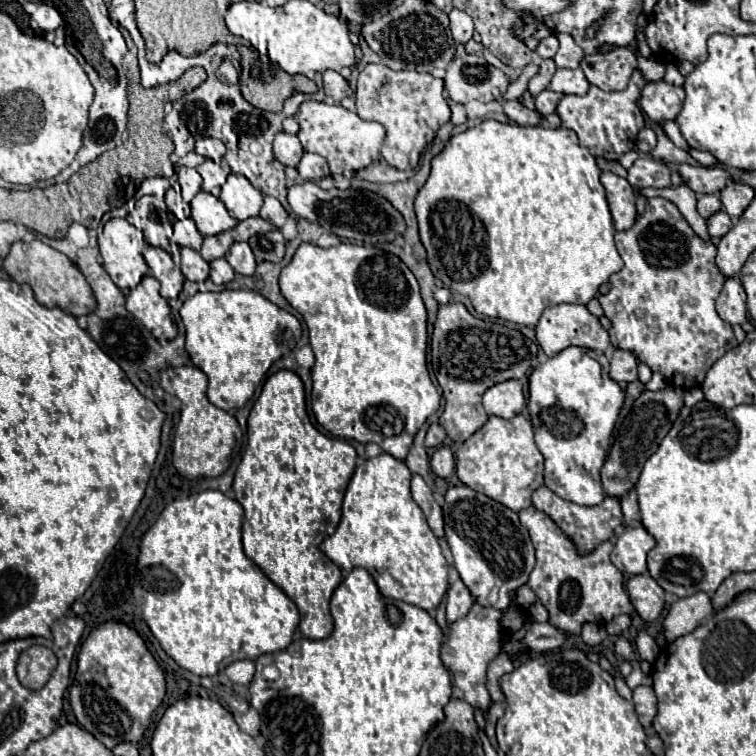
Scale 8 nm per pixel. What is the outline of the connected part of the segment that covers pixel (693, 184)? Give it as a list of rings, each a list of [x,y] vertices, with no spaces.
[[[679,165],[677,171],[681,173],[685,185],[693,189],[697,195],[703,193],[719,193],[727,179],[729,173],[723,167],[691,167],[691,165]]]

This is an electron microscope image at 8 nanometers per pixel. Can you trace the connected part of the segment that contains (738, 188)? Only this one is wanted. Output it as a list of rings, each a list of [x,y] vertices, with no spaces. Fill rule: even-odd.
[[[729,183],[721,191],[723,209],[727,211],[727,215],[731,215],[731,219],[739,219],[743,211],[749,207],[749,203],[753,201],[753,197],[755,197],[755,191],[745,183]]]

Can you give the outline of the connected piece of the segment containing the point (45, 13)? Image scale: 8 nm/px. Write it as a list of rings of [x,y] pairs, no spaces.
[[[41,5],[37,7],[37,11],[33,13],[33,25],[41,31],[41,33],[47,33],[47,31],[55,31],[59,25],[61,25],[61,15],[49,7],[49,5]]]

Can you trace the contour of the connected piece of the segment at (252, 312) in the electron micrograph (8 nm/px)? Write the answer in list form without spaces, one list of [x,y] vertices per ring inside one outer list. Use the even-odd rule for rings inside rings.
[[[225,289],[219,293],[195,293],[189,297],[181,307],[181,319],[187,329],[187,341],[185,349],[191,357],[191,361],[207,373],[209,387],[207,397],[213,405],[225,409],[225,411],[237,411],[241,409],[255,393],[255,387],[261,383],[269,367],[287,351],[291,351],[297,341],[301,339],[301,323],[295,315],[289,311],[277,307],[267,297],[263,297],[257,291],[251,289]]]

